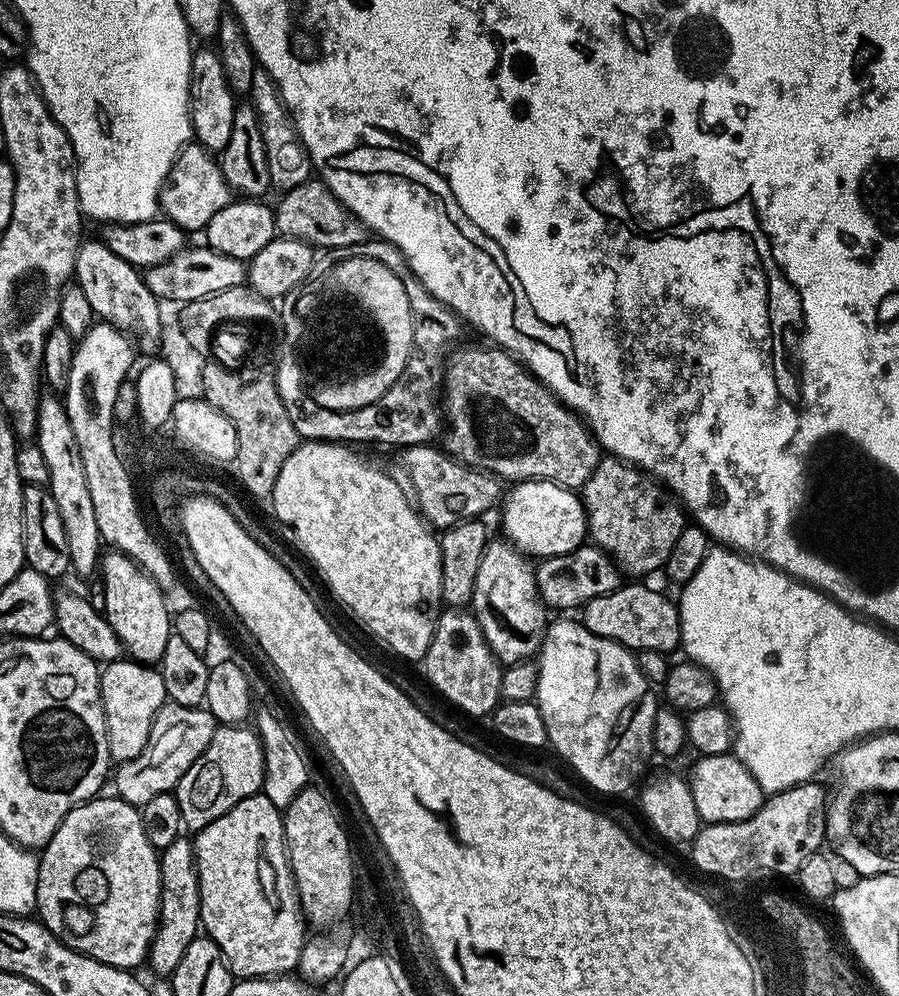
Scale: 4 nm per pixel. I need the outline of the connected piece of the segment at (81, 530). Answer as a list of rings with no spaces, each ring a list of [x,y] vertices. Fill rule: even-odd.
[[[41,395],[36,430],[35,443],[39,444],[42,454],[46,454],[46,466],[49,468],[46,487],[58,505],[62,526],[66,529],[66,543],[70,549],[70,562],[72,563],[71,571],[77,572],[80,576],[88,576],[95,568],[97,571],[101,563],[102,541],[96,515],[94,515],[93,500],[90,499],[89,487],[86,486],[85,467],[82,466],[77,439],[74,438],[73,427],[70,426],[64,401],[59,395]]]

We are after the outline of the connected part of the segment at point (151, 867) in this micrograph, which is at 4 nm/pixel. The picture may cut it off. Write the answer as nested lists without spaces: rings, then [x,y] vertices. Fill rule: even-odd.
[[[115,794],[104,795],[97,795],[86,801],[85,804],[80,804],[74,810],[70,810],[70,814],[66,814],[66,818],[62,818],[58,830],[54,830],[50,842],[45,844],[39,853],[36,912],[40,923],[49,928],[60,941],[73,948],[75,952],[81,952],[98,962],[109,964],[115,968],[136,970],[139,964],[143,965],[147,961],[148,947],[152,944],[152,939],[156,933],[156,924],[160,921],[160,858],[157,848],[152,845],[150,838],[146,838],[141,809],[137,805],[128,804],[125,800],[121,800]]]

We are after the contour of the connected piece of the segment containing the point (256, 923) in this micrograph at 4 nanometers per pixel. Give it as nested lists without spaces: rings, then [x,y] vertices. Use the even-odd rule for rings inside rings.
[[[262,794],[242,798],[242,802],[238,802],[238,806],[234,806],[230,810],[226,810],[226,814],[222,814],[222,818],[214,818],[214,822],[210,822],[210,826],[195,833],[194,843],[196,845],[196,869],[200,879],[200,922],[203,931],[216,943],[218,950],[222,950],[224,961],[228,963],[228,969],[232,971],[233,977],[241,980],[258,980],[291,973],[299,965],[300,955],[306,943],[306,935],[304,936],[306,920],[302,915],[300,898],[296,894],[296,881],[292,879],[292,865],[288,862],[288,846],[284,843],[284,817],[281,809],[276,808],[274,802],[270,802],[270,798],[266,798]]]

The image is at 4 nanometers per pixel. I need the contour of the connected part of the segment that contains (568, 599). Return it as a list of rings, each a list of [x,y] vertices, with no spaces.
[[[591,542],[566,554],[543,557],[535,565],[536,588],[540,591],[540,599],[549,609],[576,608],[583,609],[594,598],[602,598],[602,594],[610,594],[622,586],[622,573],[608,553]]]

